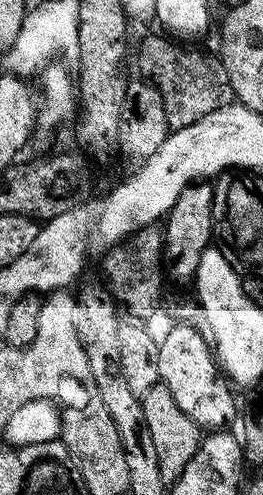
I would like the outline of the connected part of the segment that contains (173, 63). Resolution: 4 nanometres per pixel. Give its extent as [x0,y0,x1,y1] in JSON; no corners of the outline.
[137,34,234,131]

